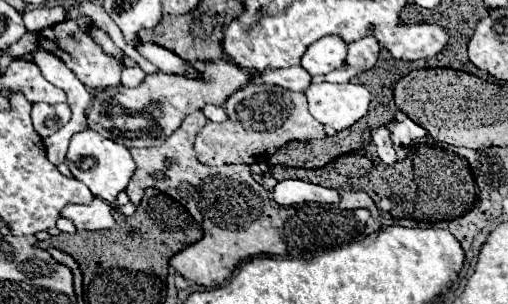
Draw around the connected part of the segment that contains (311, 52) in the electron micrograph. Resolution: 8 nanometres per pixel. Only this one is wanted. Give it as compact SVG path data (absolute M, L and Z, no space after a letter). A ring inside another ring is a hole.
M323 36L321 40L313 42L301 58L301 66L311 74L329 74L335 68L341 68L347 56L347 44L339 42L335 36Z

